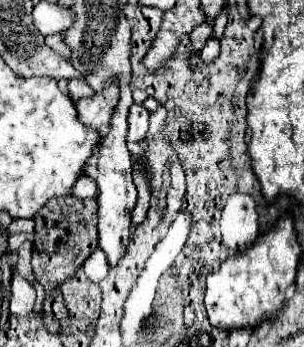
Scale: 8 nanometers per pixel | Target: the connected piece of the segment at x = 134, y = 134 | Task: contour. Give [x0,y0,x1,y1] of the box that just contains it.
[127,105,149,141]

